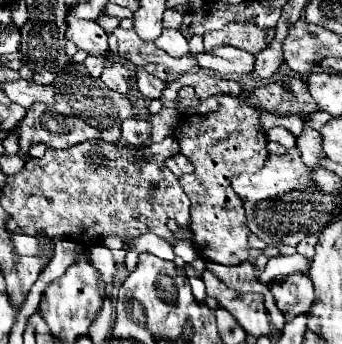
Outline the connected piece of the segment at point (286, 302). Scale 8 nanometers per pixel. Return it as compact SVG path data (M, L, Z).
M293 273L283 281L273 281L269 287L287 321L299 313L307 313L313 305L313 283L305 273Z

